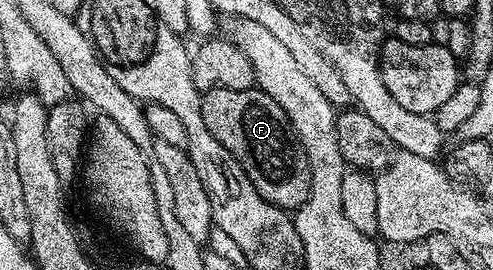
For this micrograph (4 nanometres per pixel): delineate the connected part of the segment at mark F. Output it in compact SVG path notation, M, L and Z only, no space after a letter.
M256 87L243 91L207 89L201 93L201 110L207 131L235 155L264 201L286 211L295 211L305 202L311 191L311 167L283 107L271 95Z

